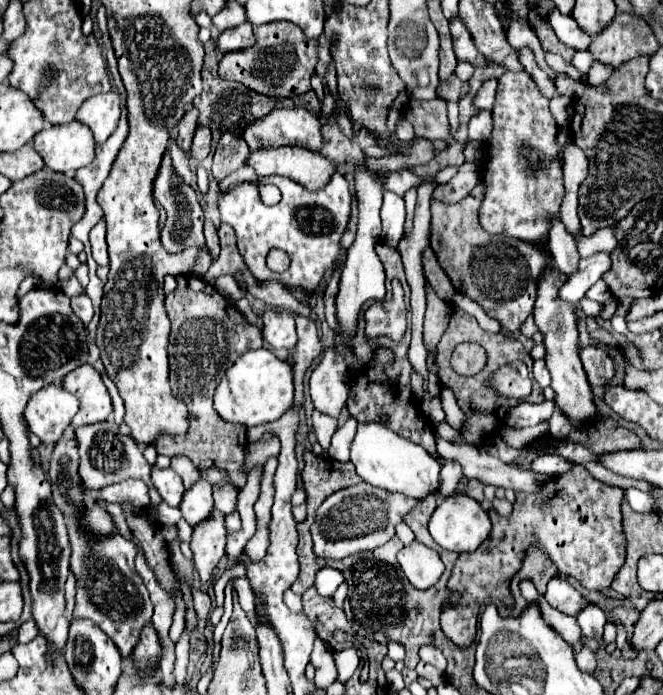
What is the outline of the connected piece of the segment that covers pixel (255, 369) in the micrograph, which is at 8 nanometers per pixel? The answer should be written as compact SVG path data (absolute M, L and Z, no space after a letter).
M266 348L250 350L242 354L226 370L224 378L220 380L214 392L214 410L222 416L222 420L232 422L232 424L242 424L246 428L278 420L278 416L290 410L292 402L294 402L292 366L276 358Z

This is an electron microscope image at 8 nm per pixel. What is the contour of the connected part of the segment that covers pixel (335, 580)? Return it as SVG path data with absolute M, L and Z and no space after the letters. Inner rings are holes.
M324 566L318 570L316 574L316 582L314 588L320 596L332 596L336 592L336 588L344 582L344 576L340 570L332 568L332 566Z

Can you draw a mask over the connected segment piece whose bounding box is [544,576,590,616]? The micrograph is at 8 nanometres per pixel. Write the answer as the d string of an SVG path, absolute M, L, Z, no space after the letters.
M554 576L548 582L548 590L546 590L544 598L552 608L556 608L556 610L560 610L564 614L572 614L572 616L578 614L582 608L586 608L590 604L586 598L580 596L580 592L574 586L570 586L560 576Z

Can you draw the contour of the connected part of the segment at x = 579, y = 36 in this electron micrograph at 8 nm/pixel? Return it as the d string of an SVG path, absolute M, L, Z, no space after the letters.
M552 8L548 12L548 20L550 20L550 26L554 28L556 36L564 44L568 44L574 50L588 50L592 38L586 36L586 32L582 32L578 28L578 24L574 24L574 18L572 16L562 16L558 8Z

